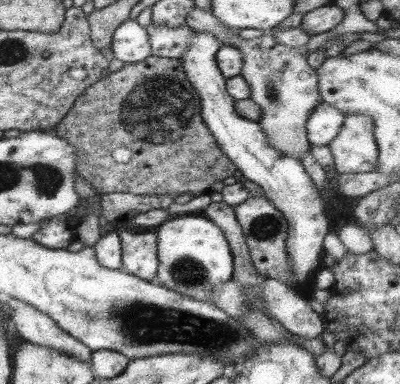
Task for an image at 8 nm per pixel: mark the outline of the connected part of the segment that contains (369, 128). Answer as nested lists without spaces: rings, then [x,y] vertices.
[[[345,114],[339,133],[326,146],[330,149],[337,174],[369,173],[377,167],[379,151],[374,141],[373,121],[367,115]]]

